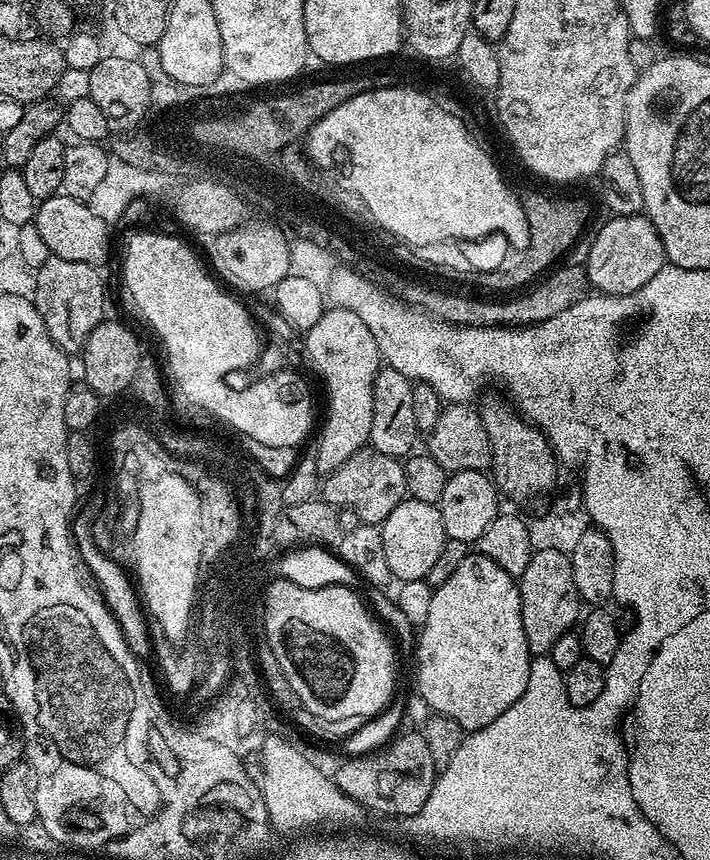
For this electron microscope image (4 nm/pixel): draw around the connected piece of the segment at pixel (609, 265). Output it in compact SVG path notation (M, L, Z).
M647 215L612 216L596 232L588 248L586 271L589 285L606 296L635 294L666 262L662 238Z

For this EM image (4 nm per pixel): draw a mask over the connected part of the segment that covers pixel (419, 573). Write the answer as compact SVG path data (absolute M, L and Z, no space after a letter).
M405 498L401 504L394 506L390 514L379 525L382 534L382 547L386 549L386 562L397 581L423 580L430 574L438 554L446 539L442 526L442 514L437 505L430 502L418 502Z

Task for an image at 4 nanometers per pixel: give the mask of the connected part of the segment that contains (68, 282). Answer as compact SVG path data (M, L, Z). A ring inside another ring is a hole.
M49 255L46 262L42 262L40 268L35 269L36 289L30 292L31 299L34 301L38 314L42 314L42 322L50 334L50 338L64 352L69 354L79 353L84 347L86 338L98 326L100 321L105 319L104 312L104 280L100 277L101 269L94 264L86 262L70 262L70 258L58 258Z

